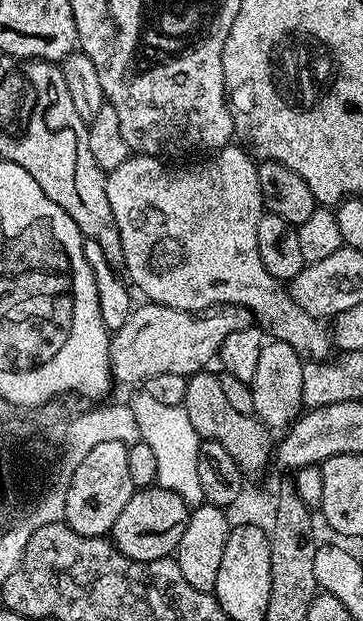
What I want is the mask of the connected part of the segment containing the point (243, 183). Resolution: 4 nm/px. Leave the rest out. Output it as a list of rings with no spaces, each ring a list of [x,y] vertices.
[[[241,146],[219,148],[211,156],[214,157],[203,164],[173,168],[170,165],[173,163],[156,156],[131,154],[128,162],[108,173],[108,206],[112,206],[112,218],[116,218],[120,230],[124,272],[129,283],[135,289],[138,287],[149,303],[185,312],[202,312],[206,308],[217,308],[219,304],[239,304],[249,308],[257,327],[267,337],[288,343],[303,361],[329,361],[332,336],[327,329],[326,332],[322,329],[323,321],[303,310],[280,281],[264,270],[264,262],[260,262],[256,226],[260,226],[264,209],[255,157]]]

